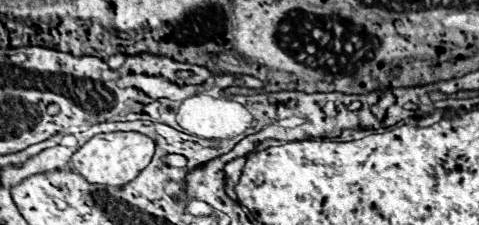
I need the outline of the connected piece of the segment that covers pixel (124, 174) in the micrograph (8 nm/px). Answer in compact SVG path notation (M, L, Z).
M110 132L98 134L90 138L82 148L78 148L72 156L72 164L74 170L80 172L92 184L122 188L150 164L152 156L154 156L154 142L148 136L138 132Z

